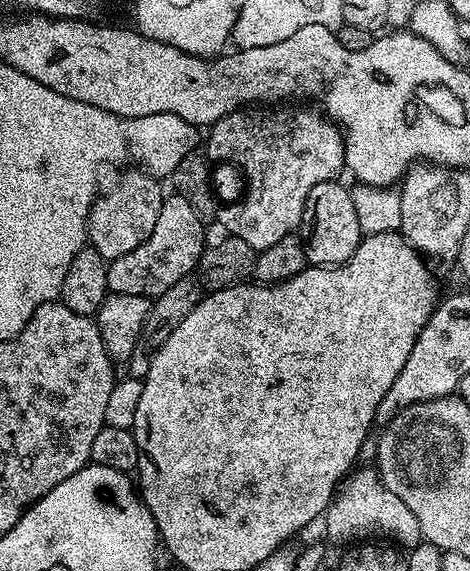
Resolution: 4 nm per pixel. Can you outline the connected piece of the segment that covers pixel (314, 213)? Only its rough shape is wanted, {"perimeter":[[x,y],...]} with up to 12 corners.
{"perimeter":[[312,186],[300,235],[307,265],[348,262],[362,241],[350,188]]}

